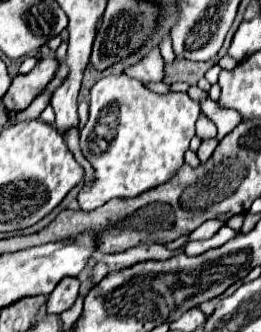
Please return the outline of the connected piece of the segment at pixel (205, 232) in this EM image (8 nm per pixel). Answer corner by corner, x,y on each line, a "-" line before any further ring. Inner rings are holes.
217,219
207,220
193,232
191,232
187,238
189,240
206,240
211,238
221,226
225,225
227,222
221,222

